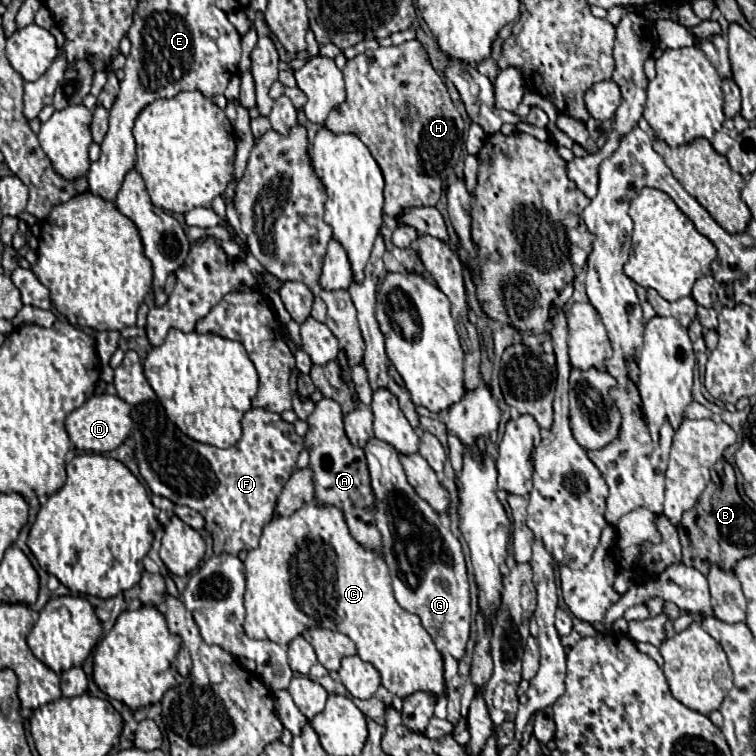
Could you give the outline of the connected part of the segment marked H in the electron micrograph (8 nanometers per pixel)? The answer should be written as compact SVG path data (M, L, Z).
M410 40L400 46L378 46L376 50L366 50L348 60L344 68L344 80L346 102L330 112L324 128L330 128L334 134L354 134L368 146L386 182L384 214L398 218L406 208L436 206L442 194L442 184L462 154L464 120L452 104L442 78L430 66L422 44L418 40Z

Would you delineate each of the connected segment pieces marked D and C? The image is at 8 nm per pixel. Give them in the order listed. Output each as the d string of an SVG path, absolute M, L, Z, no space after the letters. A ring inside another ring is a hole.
M110 394L92 396L80 408L70 412L66 418L66 432L68 432L70 440L74 442L74 446L78 450L84 450L84 452L112 452L112 450L116 450L130 434L130 428L132 428L130 406L122 398L110 396Z
M310 502L310 504L304 504L304 506L302 506L298 512L294 512L292 516L272 518L270 524L266 524L264 530L262 530L260 546L258 546L256 550L250 550L250 552L248 552L248 558L246 558L246 562L244 562L244 574L246 574L246 594L244 594L244 606L246 606L244 632L246 632L246 636L250 636L250 638L254 638L254 640L272 640L272 642L276 642L276 644L280 644L280 646L288 646L290 640L294 640L298 634L302 634L302 632L306 630L306 626L302 624L302 620L298 620L298 618L320 618L318 612L316 612L316 616L306 614L306 612L302 610L302 604L300 604L300 602L326 604L326 614L322 612L322 616L326 618L326 622L322 622L322 626L324 626L324 628L330 628L330 630L338 630L338 632L346 634L348 638L352 638L354 644L356 644L356 648L358 648L358 656L360 656L362 660L370 662L370 664L374 664L374 668L378 668L382 686L384 686L388 692L392 692L392 694L396 694L396 696L400 696L400 698L412 696L414 692L430 692L436 700L448 696L448 694L446 694L446 680L444 680L444 674L442 674L444 662L442 662L440 652L434 648L434 642L432 642L430 634L424 630L424 626L422 626L422 622L420 622L420 618L418 618L416 614L410 614L410 612L406 612L406 610L400 608L400 604L396 602L394 592L392 592L392 578L390 578L390 572L388 572L386 562L384 562L382 558L378 558L374 552L364 550L364 548L350 536L348 526L346 526L346 522L344 522L344 516L342 516L342 512L340 512L338 508L334 508L334 506L324 506L324 508L320 508L320 506L316 506L316 502Z

